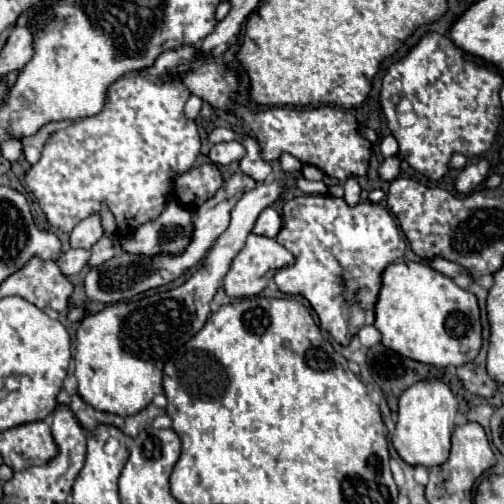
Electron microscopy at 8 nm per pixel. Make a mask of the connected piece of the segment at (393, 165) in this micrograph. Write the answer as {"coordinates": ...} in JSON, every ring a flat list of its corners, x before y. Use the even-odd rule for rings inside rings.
{"coordinates":[[393,155,393,157,387,157,383,161,383,165,379,167,379,175,381,179,385,181,393,181,397,175,399,175,399,159]]}

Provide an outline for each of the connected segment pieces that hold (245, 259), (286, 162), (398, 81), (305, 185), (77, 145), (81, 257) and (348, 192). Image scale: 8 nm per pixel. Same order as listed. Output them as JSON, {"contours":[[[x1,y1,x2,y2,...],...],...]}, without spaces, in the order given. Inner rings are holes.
{"contours":[[[249,235,245,247,239,251,239,255,233,259,233,265,229,269,229,273,223,279,223,289,231,299,241,299,241,297,255,297,259,295,267,283,273,279,275,271,293,265,295,257,283,247,279,245,275,239,271,237,263,237,263,235]],[[281,153,279,163,281,163,281,169,287,171,287,173,291,173,291,171,301,171,301,163,299,163,295,157,291,157,289,153]],[[427,31,405,57,387,67,379,101,387,127,399,143,399,155,415,171,431,179,441,179,447,173,445,165,453,151,475,159,493,145,501,121,501,87,503,77,497,71,467,61,447,37],[399,99,409,99,413,103,413,111,419,117,415,125,399,125,395,111]],[[297,179,297,187,303,193,327,193,327,187,323,181,307,181,307,179]],[[127,75,109,87,105,109,99,115,79,119,71,127,53,133,43,147,39,163,35,163,25,175,27,189,39,199,47,223,65,233,71,233,71,229,81,219,91,213,99,213,101,201,107,201,109,209,113,211,119,235,133,233,141,223,155,219,171,197,173,171,189,171,201,147,195,123,187,121,183,115,183,105,189,95,191,93,181,79,157,79,151,83,141,75]],[[69,249,57,259,57,265,67,277,71,277,87,267,89,257,91,257,91,249]],[[349,177,349,179,347,179,343,199,347,201,347,205,349,205,349,207,355,207,355,205,359,203,359,199,361,199,361,187,359,187,357,179,353,179,353,177]]]}

